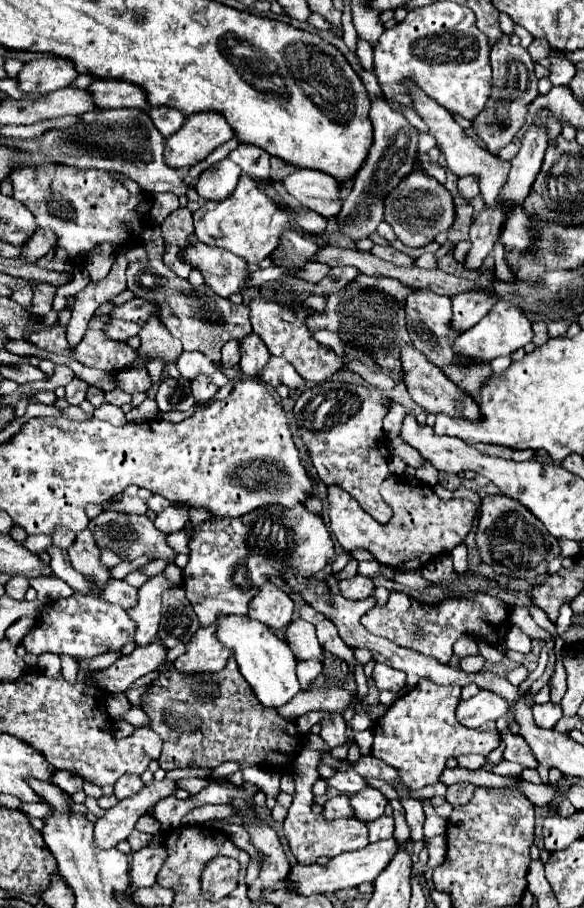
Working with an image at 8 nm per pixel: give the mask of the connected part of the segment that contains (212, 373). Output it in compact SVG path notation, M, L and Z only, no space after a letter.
M184 352L182 358L178 358L178 370L184 378L194 380L196 376L204 374L208 376L216 386L224 386L228 382L228 378L220 372L220 368L216 364L212 364L204 354L200 352Z

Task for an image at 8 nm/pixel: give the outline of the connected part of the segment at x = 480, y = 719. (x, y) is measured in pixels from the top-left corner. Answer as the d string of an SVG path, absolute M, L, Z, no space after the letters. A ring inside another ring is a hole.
M480 690L474 698L458 704L458 720L470 728L478 728L488 720L498 720L506 714L508 700L492 690Z

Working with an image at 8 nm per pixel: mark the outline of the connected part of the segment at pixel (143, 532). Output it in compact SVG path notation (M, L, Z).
M104 510L102 514L98 514L96 518L90 520L88 528L92 530L98 548L112 550L114 554L118 554L122 558L122 562L132 562L140 556L150 556L152 560L158 560L158 558L174 560L178 556L178 552L174 548L170 548L166 534L162 530L158 530L146 514L140 516L140 514L124 514L124 512Z

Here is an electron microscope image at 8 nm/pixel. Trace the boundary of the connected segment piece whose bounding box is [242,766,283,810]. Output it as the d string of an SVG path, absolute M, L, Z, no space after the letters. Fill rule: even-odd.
M253 766L242 771L245 782L256 785L267 795L266 806L271 810L276 805L276 796L280 793L281 771L275 771L264 766Z

